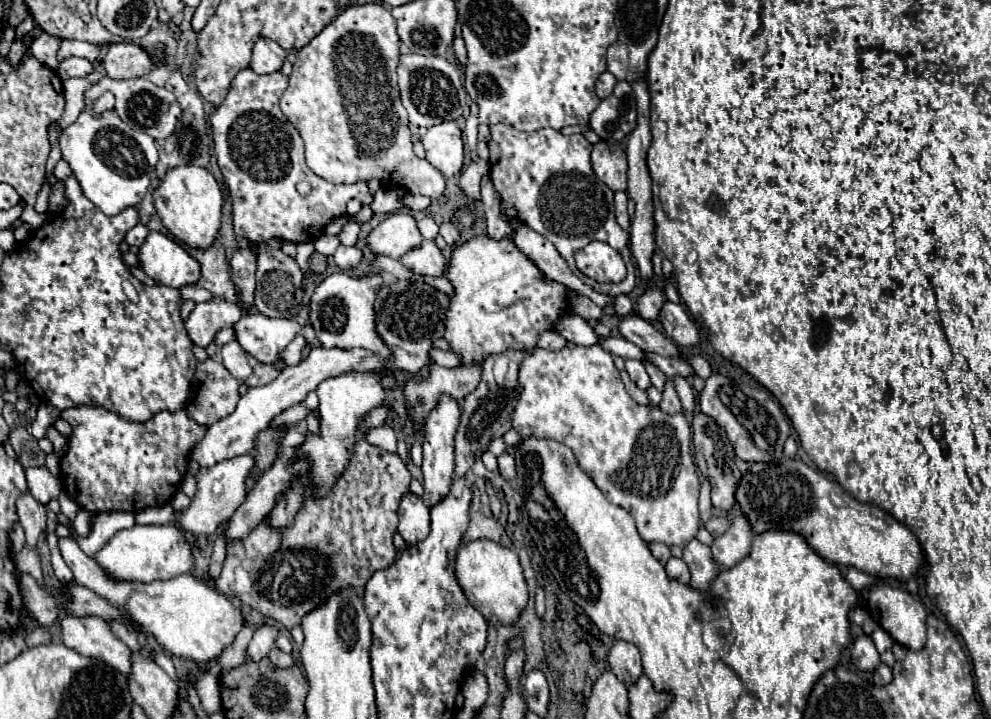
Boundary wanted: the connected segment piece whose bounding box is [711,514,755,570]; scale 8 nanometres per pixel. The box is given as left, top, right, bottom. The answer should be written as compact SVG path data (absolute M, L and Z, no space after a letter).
M737 514L733 518L731 528L723 536L717 537L711 545L711 551L715 560L719 562L721 570L731 568L733 564L741 562L749 554L753 536L755 532L753 528L749 528L749 520Z

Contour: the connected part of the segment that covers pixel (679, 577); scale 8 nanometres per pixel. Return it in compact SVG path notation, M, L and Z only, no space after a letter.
M671 558L667 564L665 564L665 570L667 570L667 576L671 580L677 580L681 584L689 584L691 576L689 576L689 568L687 564L681 560L681 558Z

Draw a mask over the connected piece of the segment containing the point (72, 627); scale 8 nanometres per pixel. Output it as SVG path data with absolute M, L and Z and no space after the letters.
M69 616L59 620L61 642L67 648L75 648L79 654L103 660L121 674L131 670L131 650L111 632L107 622L99 616Z

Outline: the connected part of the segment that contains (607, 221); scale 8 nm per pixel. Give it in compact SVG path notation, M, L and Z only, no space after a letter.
M495 124L491 126L489 142L489 176L495 190L501 194L501 208L517 206L519 218L529 228L551 240L575 274L581 274L577 272L575 264L575 252L579 248L593 240L607 242L611 248L615 248L627 264L625 280L619 284L601 284L589 276L583 276L583 282L609 296L629 294L635 284L635 266L627 246L629 232L625 232L615 220L613 190L597 180L591 168L591 148L593 146L583 134L563 136L553 128L519 132L507 124Z

